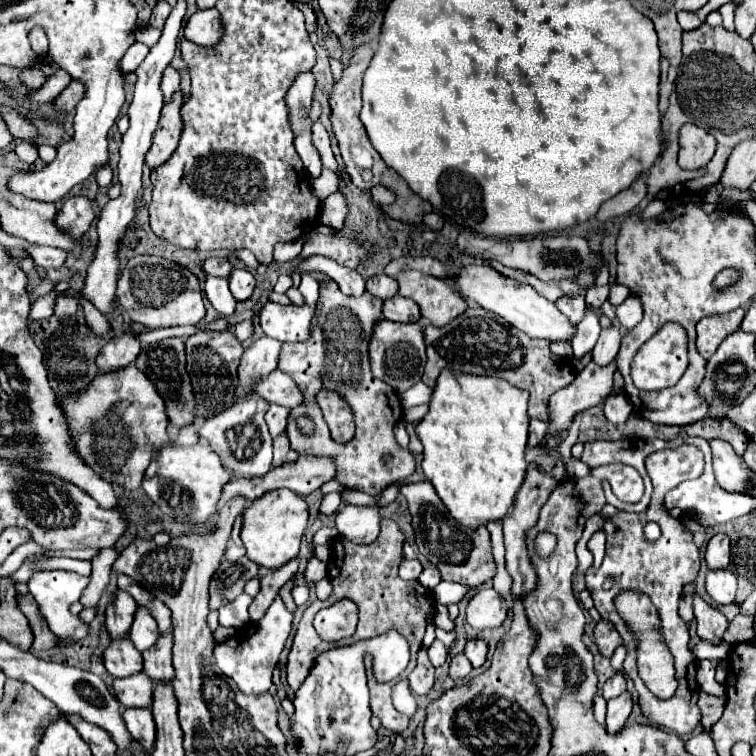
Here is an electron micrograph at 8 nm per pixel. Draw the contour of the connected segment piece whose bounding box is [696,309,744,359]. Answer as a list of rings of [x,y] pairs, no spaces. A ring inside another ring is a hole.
[[[736,309],[736,311],[730,311],[726,315],[702,317],[696,323],[696,331],[698,331],[696,347],[698,347],[698,353],[704,359],[710,359],[714,355],[714,351],[718,349],[718,345],[722,343],[722,339],[728,333],[732,333],[734,329],[740,327],[742,317],[744,317],[744,309]]]

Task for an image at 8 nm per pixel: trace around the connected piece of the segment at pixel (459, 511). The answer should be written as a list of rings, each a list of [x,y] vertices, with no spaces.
[[[442,369],[432,389],[428,413],[416,425],[416,435],[424,445],[422,469],[426,473],[426,479],[434,485],[450,515],[462,525],[478,527],[478,523],[500,521],[512,507],[516,491],[526,473],[524,449],[528,439],[528,400],[528,391],[518,389],[508,381],[502,381],[500,377]]]

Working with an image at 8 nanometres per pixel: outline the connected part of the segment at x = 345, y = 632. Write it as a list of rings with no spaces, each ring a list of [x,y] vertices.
[[[340,599],[314,617],[314,629],[324,641],[340,641],[354,635],[358,623],[358,605],[352,599]]]

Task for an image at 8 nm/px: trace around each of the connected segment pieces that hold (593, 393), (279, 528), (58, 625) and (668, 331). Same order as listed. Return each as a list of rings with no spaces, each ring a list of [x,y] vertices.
[[[590,361],[576,379],[562,391],[550,397],[550,429],[548,435],[556,435],[570,427],[576,413],[598,405],[598,401],[612,393],[612,375],[616,371],[616,361],[610,365],[596,365]]]
[[[276,489],[262,495],[244,511],[244,525],[242,525],[242,543],[246,547],[246,555],[260,567],[278,569],[286,561],[294,559],[300,549],[300,541],[308,523],[308,507],[302,497],[298,497],[290,489]]]
[[[62,571],[62,573],[38,573],[38,575],[32,575],[30,581],[28,581],[28,591],[30,595],[34,597],[34,601],[38,603],[42,615],[46,617],[46,623],[50,627],[50,631],[56,635],[56,637],[64,637],[64,635],[70,635],[74,637],[76,641],[84,639],[88,635],[88,625],[80,621],[78,615],[72,615],[70,613],[70,605],[74,601],[80,599],[82,591],[86,589],[90,577],[86,575],[80,575],[80,573],[74,573],[74,571]]]
[[[666,323],[638,351],[634,363],[631,365],[631,377],[639,390],[655,391],[674,386],[674,383],[684,375],[686,367],[688,367],[688,337],[686,337],[686,331],[678,323]]]

